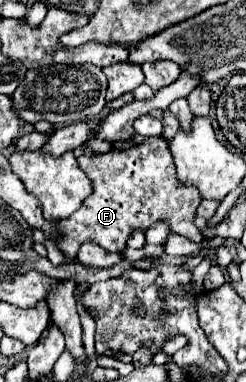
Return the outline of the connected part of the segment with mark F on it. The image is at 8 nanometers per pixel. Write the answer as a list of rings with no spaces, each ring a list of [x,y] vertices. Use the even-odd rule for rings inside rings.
[[[161,136],[147,138],[143,144],[137,144],[129,150],[111,150],[101,156],[83,154],[77,160],[81,170],[93,182],[93,194],[73,216],[57,224],[57,236],[47,236],[47,240],[53,242],[69,262],[77,260],[77,252],[83,242],[93,242],[107,252],[121,254],[125,250],[127,238],[133,232],[137,230],[147,232],[155,222],[169,222],[173,234],[185,236],[191,242],[201,244],[203,234],[195,226],[197,206],[201,204],[201,196],[197,188],[185,188],[177,184],[169,144]],[[137,220],[139,220],[139,228],[135,226]]]

